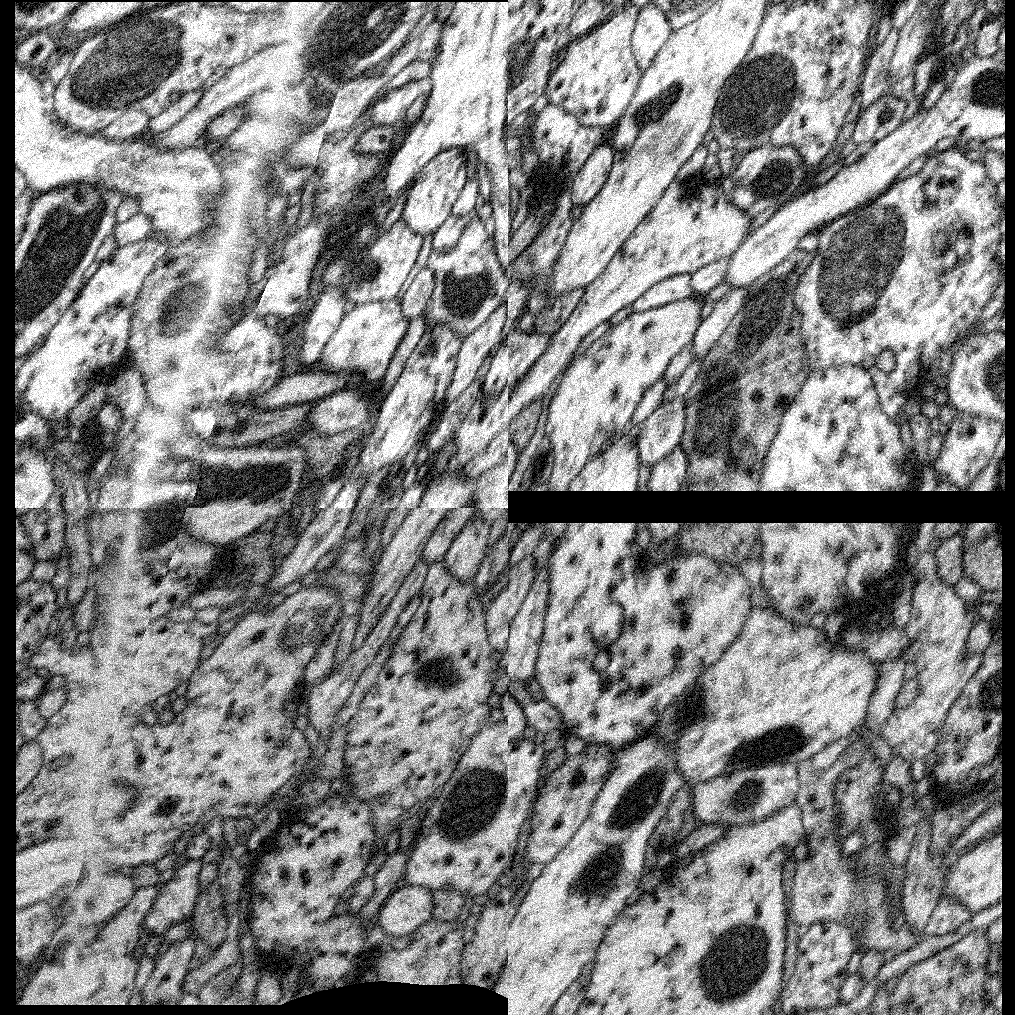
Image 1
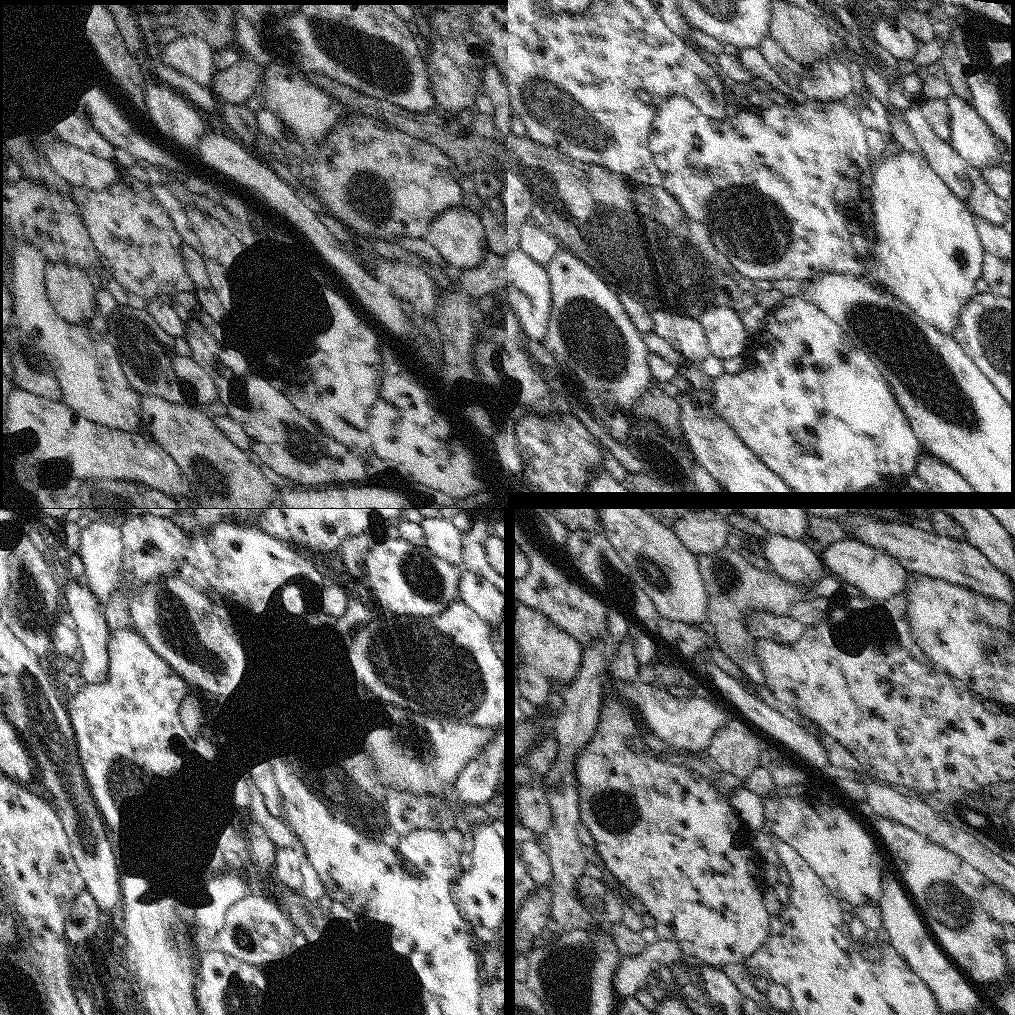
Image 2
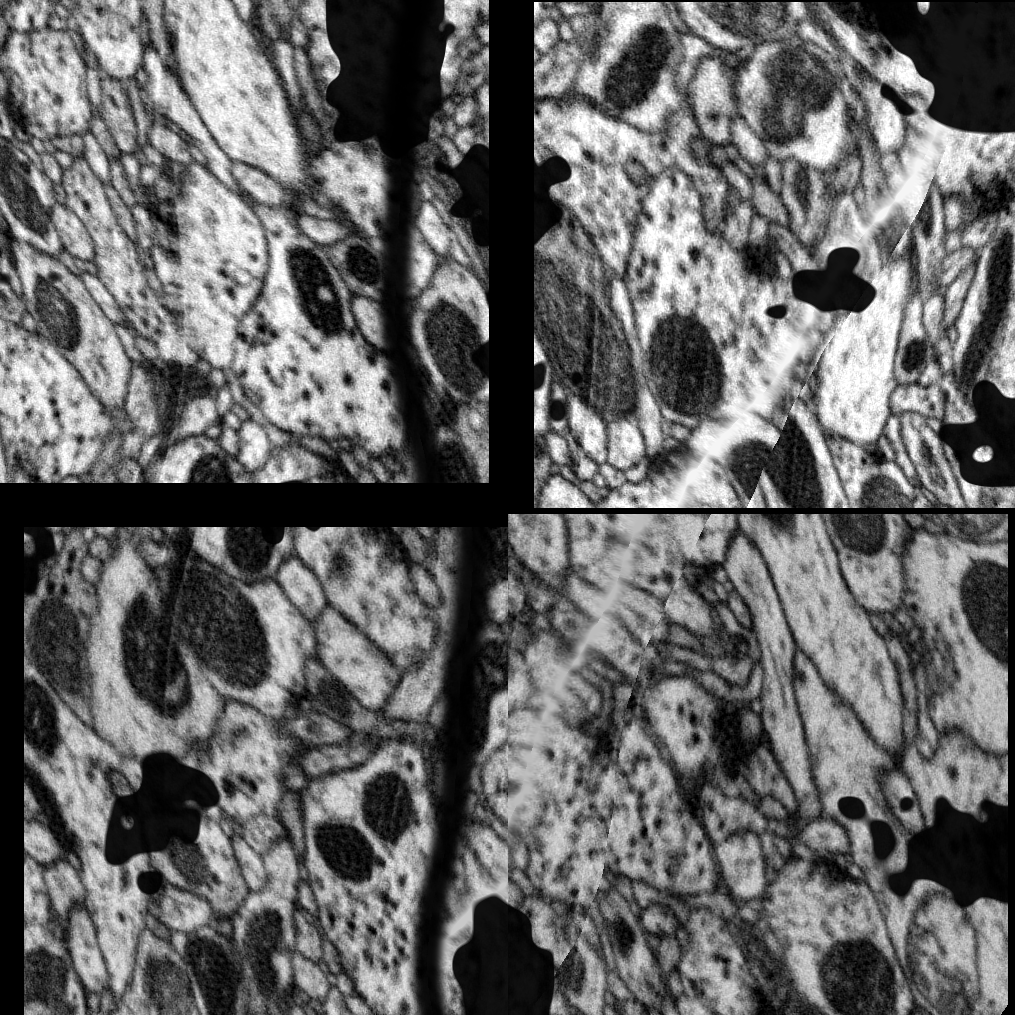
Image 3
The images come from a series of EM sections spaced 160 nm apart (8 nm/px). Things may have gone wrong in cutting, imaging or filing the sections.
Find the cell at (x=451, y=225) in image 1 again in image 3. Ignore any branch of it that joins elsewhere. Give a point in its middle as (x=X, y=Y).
(x=255, y=451)

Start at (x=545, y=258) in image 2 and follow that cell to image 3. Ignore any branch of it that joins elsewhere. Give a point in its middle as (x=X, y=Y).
(x=432, y=226)

